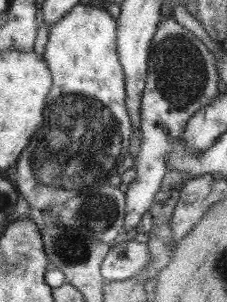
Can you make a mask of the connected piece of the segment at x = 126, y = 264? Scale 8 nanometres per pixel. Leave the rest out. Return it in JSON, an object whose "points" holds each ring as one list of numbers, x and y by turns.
{"points":[[134,239,113,243,102,260,102,277,105,282,125,280,139,274,148,262,150,252,145,243]]}

